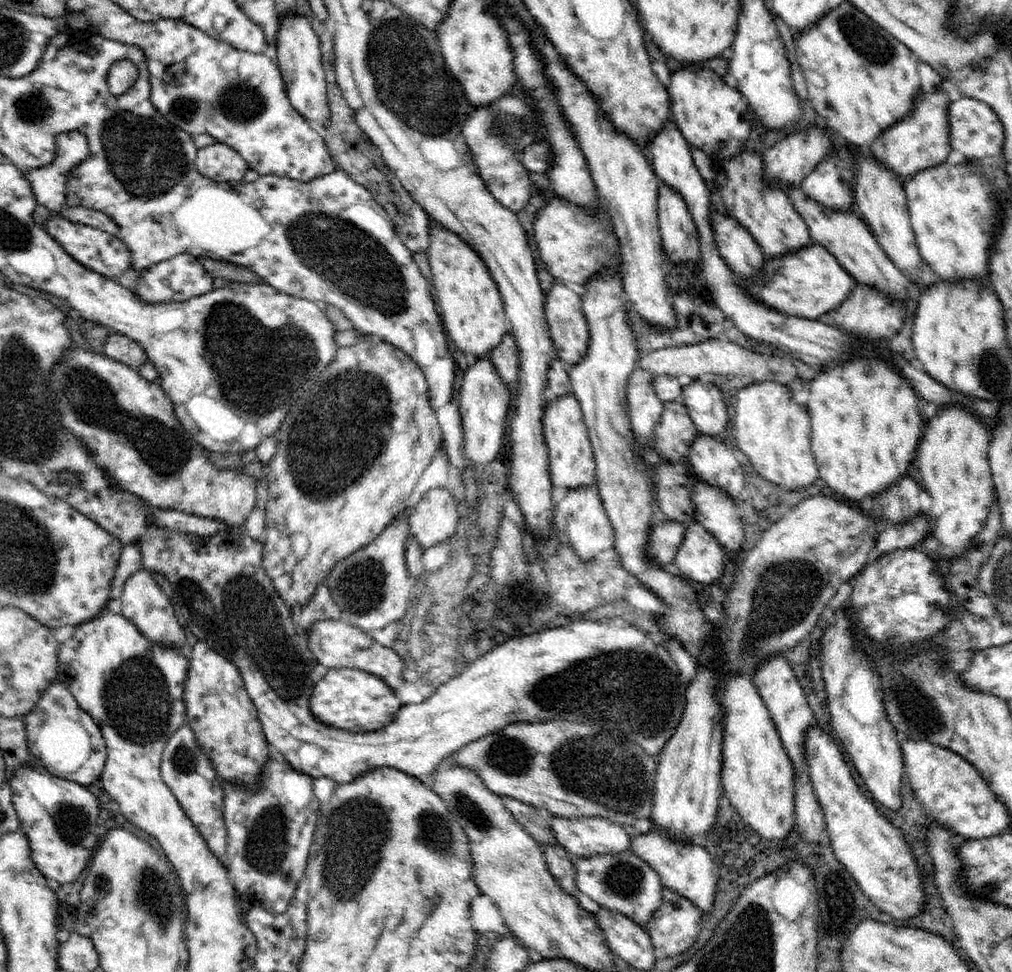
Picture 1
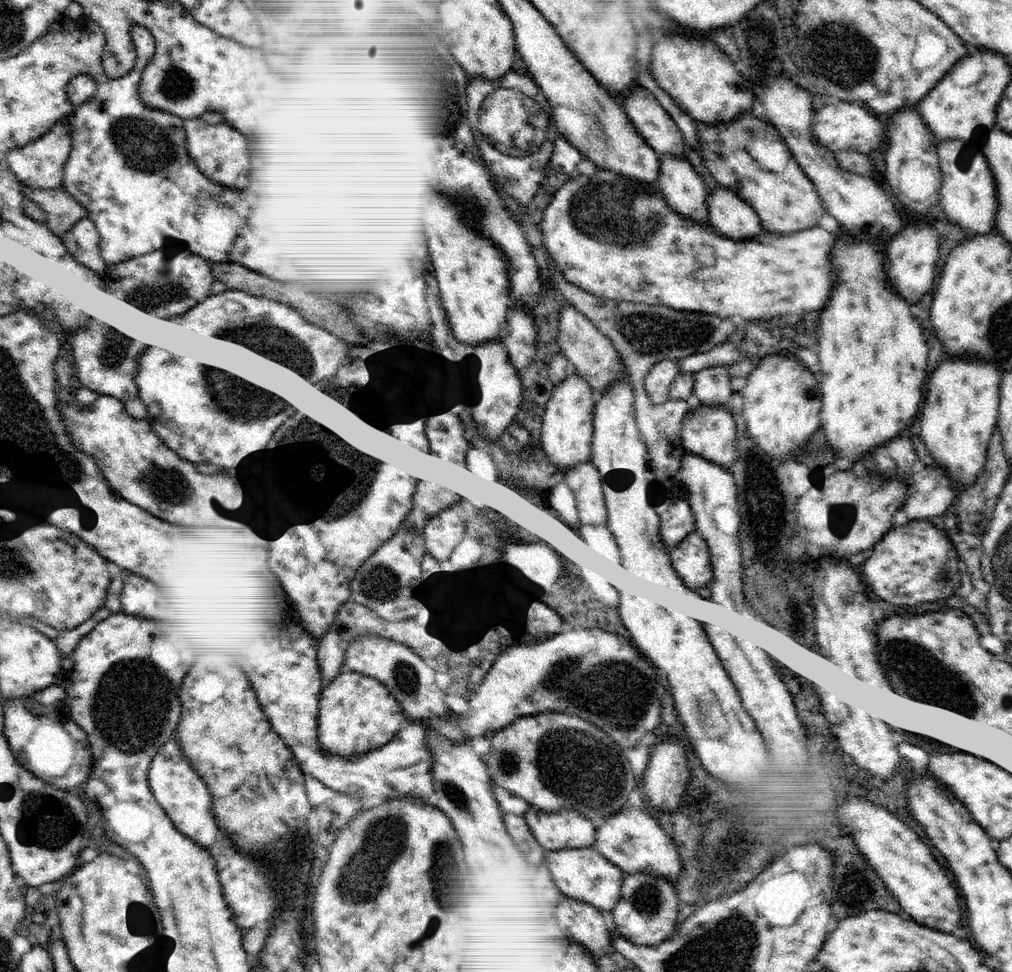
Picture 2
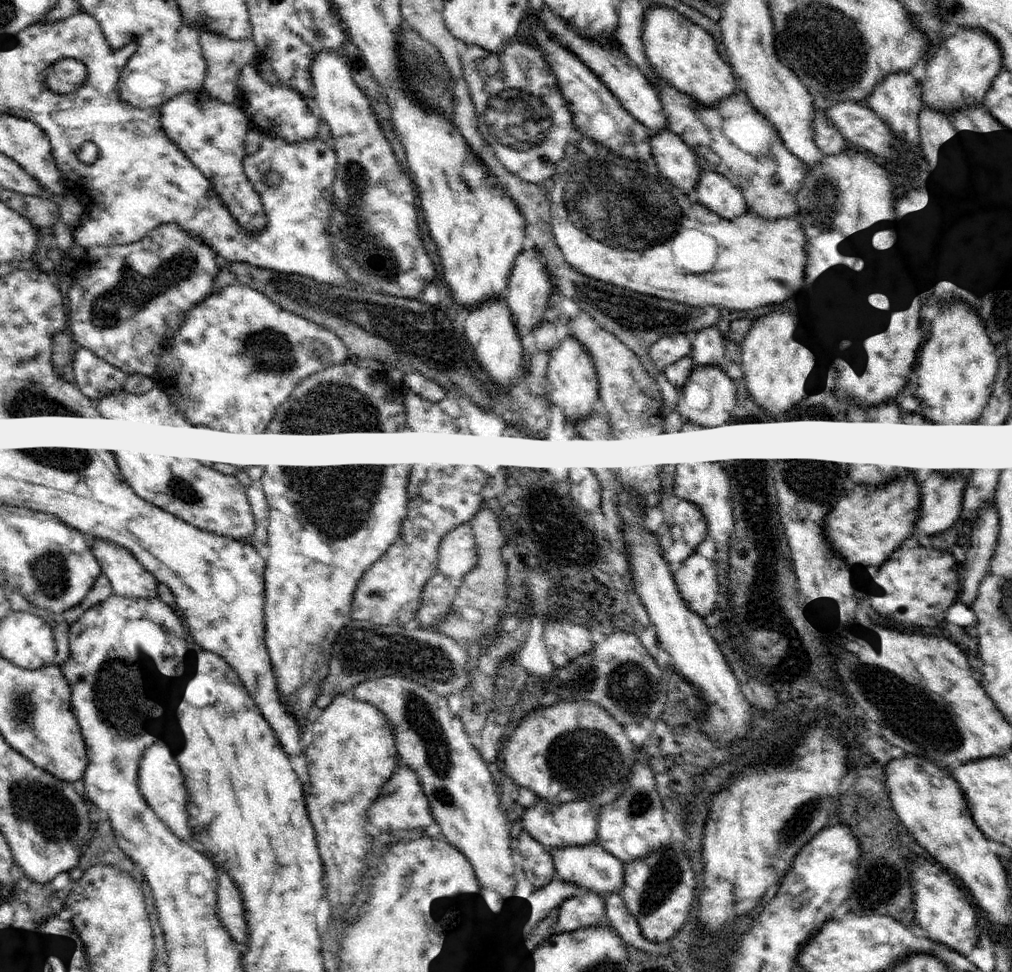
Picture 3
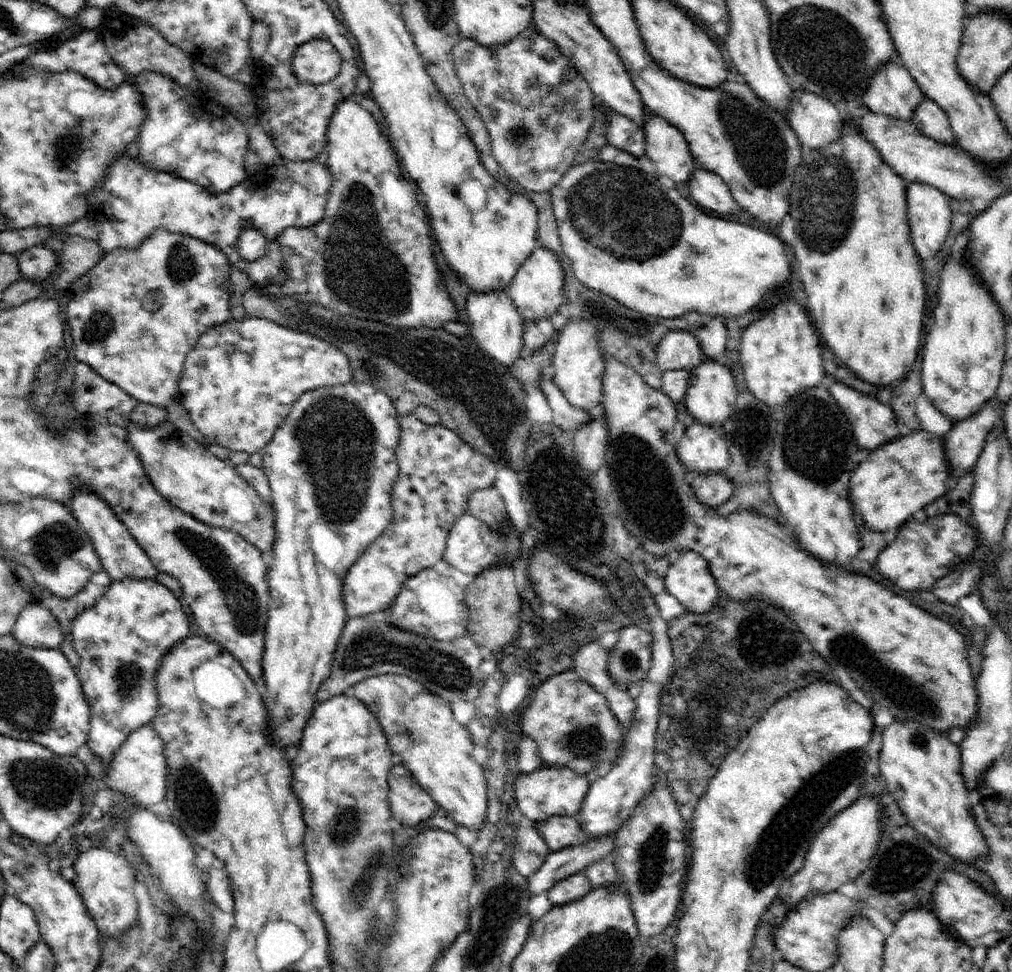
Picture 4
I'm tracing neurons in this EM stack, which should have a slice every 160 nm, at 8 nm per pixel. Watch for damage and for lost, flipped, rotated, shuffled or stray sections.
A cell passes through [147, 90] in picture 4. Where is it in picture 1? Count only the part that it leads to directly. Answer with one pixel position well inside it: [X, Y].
[218, 163]

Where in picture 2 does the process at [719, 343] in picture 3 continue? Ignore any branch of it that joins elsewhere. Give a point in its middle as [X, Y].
[713, 385]

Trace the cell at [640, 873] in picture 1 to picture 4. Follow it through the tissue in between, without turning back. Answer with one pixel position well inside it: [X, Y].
[559, 832]

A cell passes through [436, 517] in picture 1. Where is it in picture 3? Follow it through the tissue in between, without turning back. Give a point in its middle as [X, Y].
[458, 557]

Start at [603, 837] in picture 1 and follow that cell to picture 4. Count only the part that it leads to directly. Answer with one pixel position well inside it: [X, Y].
[551, 790]

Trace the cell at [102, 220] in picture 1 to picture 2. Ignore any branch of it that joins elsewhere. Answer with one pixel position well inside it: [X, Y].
[63, 212]

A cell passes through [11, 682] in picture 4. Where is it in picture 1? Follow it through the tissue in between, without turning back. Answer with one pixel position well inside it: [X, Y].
[67, 741]

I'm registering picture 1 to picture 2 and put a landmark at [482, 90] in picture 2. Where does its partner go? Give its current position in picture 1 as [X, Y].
[475, 93]

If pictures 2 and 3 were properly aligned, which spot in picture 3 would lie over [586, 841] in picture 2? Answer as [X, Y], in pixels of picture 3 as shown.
[597, 844]

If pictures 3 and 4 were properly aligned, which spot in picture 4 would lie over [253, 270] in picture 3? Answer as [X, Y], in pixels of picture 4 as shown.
[253, 289]

